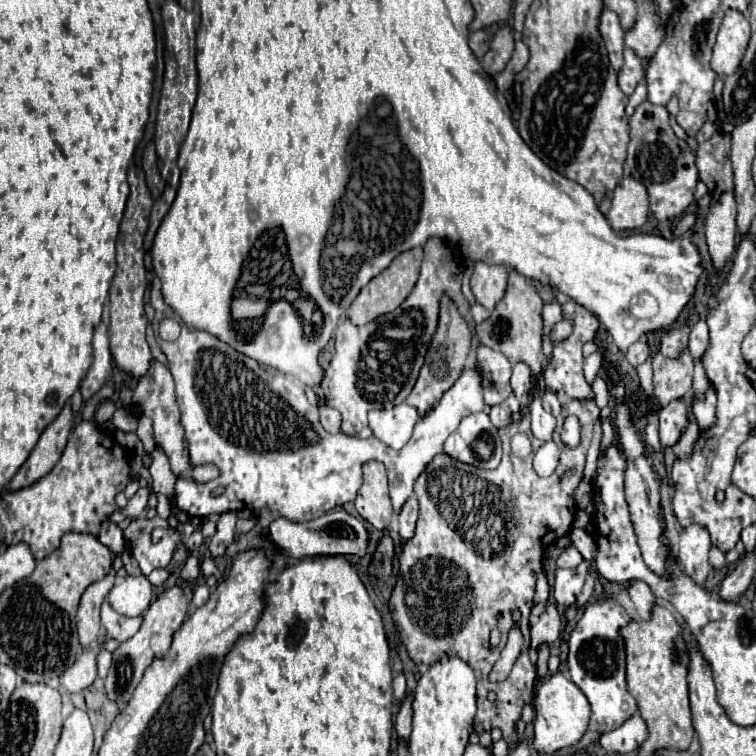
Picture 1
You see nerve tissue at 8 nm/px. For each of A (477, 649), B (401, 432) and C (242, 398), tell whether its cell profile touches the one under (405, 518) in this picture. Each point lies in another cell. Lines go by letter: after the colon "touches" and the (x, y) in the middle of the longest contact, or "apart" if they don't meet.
A: touches (416, 520)
B: apart
C: touches (403, 504)

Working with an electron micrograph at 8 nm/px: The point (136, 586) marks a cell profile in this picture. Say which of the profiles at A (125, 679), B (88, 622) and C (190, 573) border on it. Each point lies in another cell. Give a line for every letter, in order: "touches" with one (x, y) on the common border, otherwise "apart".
A: touches (149, 604)
B: touches (110, 590)
C: apart

